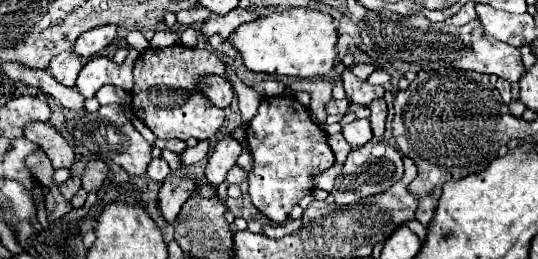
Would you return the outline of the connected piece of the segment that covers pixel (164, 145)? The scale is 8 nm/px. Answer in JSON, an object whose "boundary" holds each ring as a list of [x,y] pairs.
{"boundary":[[[156,138],[154,146],[158,146],[160,150],[170,150],[174,154],[182,154],[186,150],[186,142],[180,142],[180,140],[160,140],[160,138]]]}

